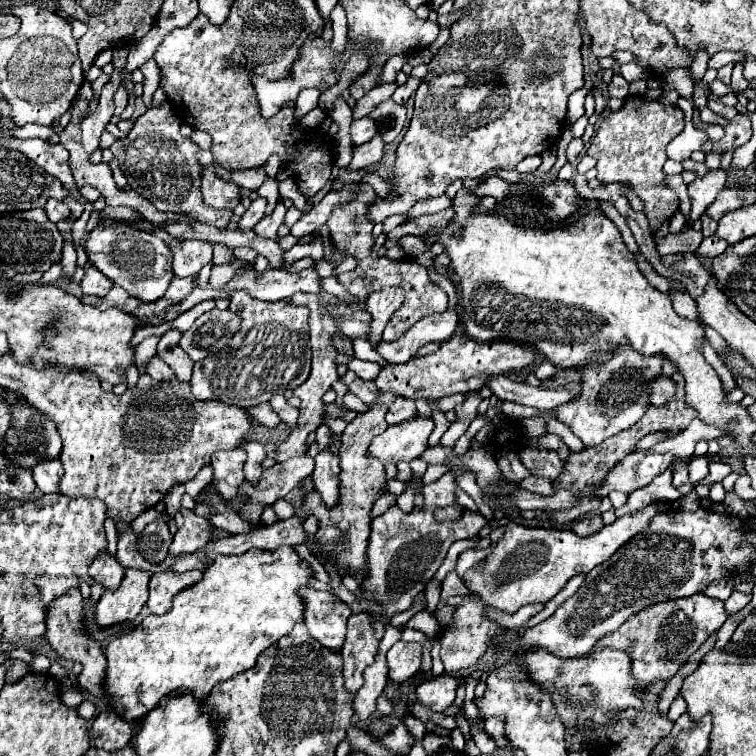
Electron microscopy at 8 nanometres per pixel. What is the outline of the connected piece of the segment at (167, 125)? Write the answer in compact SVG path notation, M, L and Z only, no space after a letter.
M161 107L159 109L149 109L145 115L141 115L137 121L135 121L135 127L129 131L127 137L123 139L117 139L111 147L111 153L113 157L117 159L121 171L125 173L129 185L139 193L143 195L145 199L149 199L159 211L165 211L165 213L187 213L187 215L193 215L195 219L203 221L203 223L209 223L209 225L219 225L219 219L223 219L225 215L229 215L231 219L231 211L213 211L211 207L207 207L203 203L203 193L201 193L201 163L197 159L197 153L201 151L197 143L193 143L191 139L183 137L179 133L179 121L173 119L171 115L167 115Z

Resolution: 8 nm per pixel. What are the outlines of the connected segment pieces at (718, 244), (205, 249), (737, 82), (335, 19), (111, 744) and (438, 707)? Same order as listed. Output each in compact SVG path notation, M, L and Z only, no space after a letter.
M711 235L711 237L705 237L703 241L701 241L701 245L699 245L699 249L695 251L695 255L697 257L709 257L709 259L713 259L713 257L717 257L721 251L725 251L727 249L727 243L723 241L723 239L719 239L717 235Z
M185 241L179 247L171 248L173 254L172 270L175 277L191 277L201 271L213 259L213 249L205 241Z
M735 63L735 67L733 67L733 75L731 75L731 87L733 87L735 91L741 91L741 89L749 87L747 79L743 77L743 63Z
M335 7L331 11L331 27L333 27L333 47L335 51L341 51L347 41L347 19L343 7Z
M101 711L93 719L93 745L103 751L119 751L129 745L129 735L133 733L131 723L117 717L113 711Z
M437 677L437 679L423 681L415 689L415 701L425 705L431 711L441 713L443 709L447 709L453 703L457 683L459 679L455 677Z

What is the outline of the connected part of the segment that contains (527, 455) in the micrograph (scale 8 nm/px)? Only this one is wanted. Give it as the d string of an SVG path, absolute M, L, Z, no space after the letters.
M527 447L520 451L520 460L539 477L557 479L557 475L563 471L563 461L557 457L555 451Z

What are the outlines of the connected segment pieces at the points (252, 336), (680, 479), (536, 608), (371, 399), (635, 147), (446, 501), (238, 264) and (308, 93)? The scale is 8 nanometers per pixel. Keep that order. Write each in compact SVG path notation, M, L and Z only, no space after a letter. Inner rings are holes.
M235 291L231 295L229 309L241 315L241 329L233 335L225 351L205 357L195 363L191 389L197 401L223 401L227 405L255 407L267 403L273 395L299 387L309 377L309 309L295 307L287 301L259 301L249 297L247 291ZM269 355L269 365L265 361ZM269 369L269 377L261 381L261 373Z
M675 459L671 463L671 469L673 469L673 485L681 491L681 495L689 495L695 489L695 485L689 481L689 461Z
M531 603L531 605L523 605L517 613L505 613L505 611L499 611L495 607L483 607L485 609L485 615L489 611L489 619L499 623L503 629L521 629L533 615L537 615L541 609L543 609L543 603Z
M347 371L343 377L341 377L341 381L349 387L349 391L351 393L355 393L361 401L365 401L365 403L377 403L379 399L381 399L381 389L375 385L375 381L371 379L371 381L365 381L365 379L361 379L359 375L355 375L353 371Z
M629 95L625 105L617 113L609 113L597 133L593 135L587 155L597 159L597 179L607 185L613 181L625 181L631 191L643 201L643 213L647 215L649 229L655 233L671 215L675 215L675 207L679 209L677 199L663 199L669 191L663 185L663 163L667 161L665 147L667 143L683 131L685 115L679 107L663 105L661 101L651 101L641 95Z
M451 467L443 477L437 481L423 485L423 507L413 507L413 511L405 513L397 505L389 507L383 515L377 515L371 521L371 537L369 537L369 549L367 549L367 581L365 587L365 599L373 599L381 603L383 613L375 615L375 627L379 639L383 637L383 627L389 621L389 617L397 611L405 611L411 607L415 595L425 591L427 581L437 573L437 569L443 565L449 547L459 539L471 539L477 537L479 531L489 525L489 519L485 519L481 513L463 509L459 519L455 521L437 521L435 511L439 507L449 507L457 503L457 477L461 473L467 473L467 467Z
M237 260L225 265L214 265L209 280L210 286L216 290L221 289L231 280L238 269L245 265L249 265L249 263L243 262L242 260Z
M303 89L301 91L301 109L295 109L295 117L301 119L305 113L309 113L313 107L317 107L319 95L321 93L317 89Z

